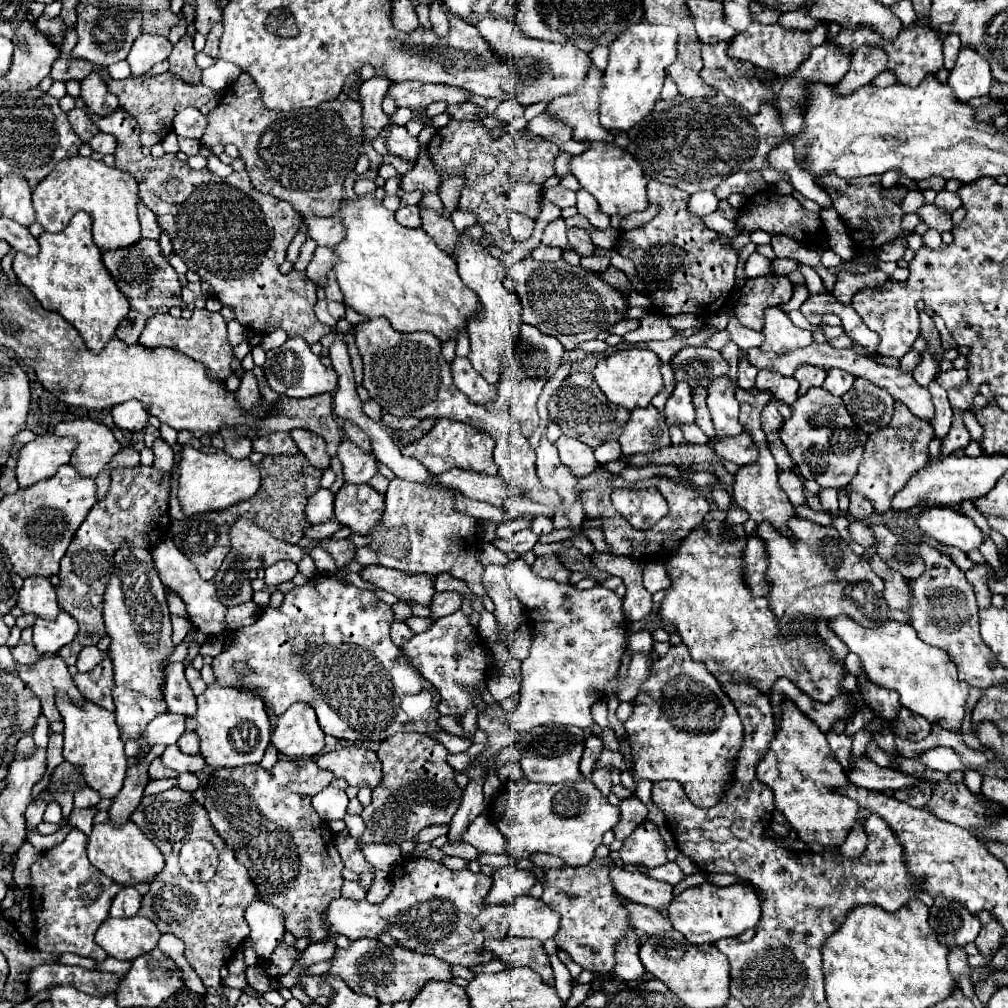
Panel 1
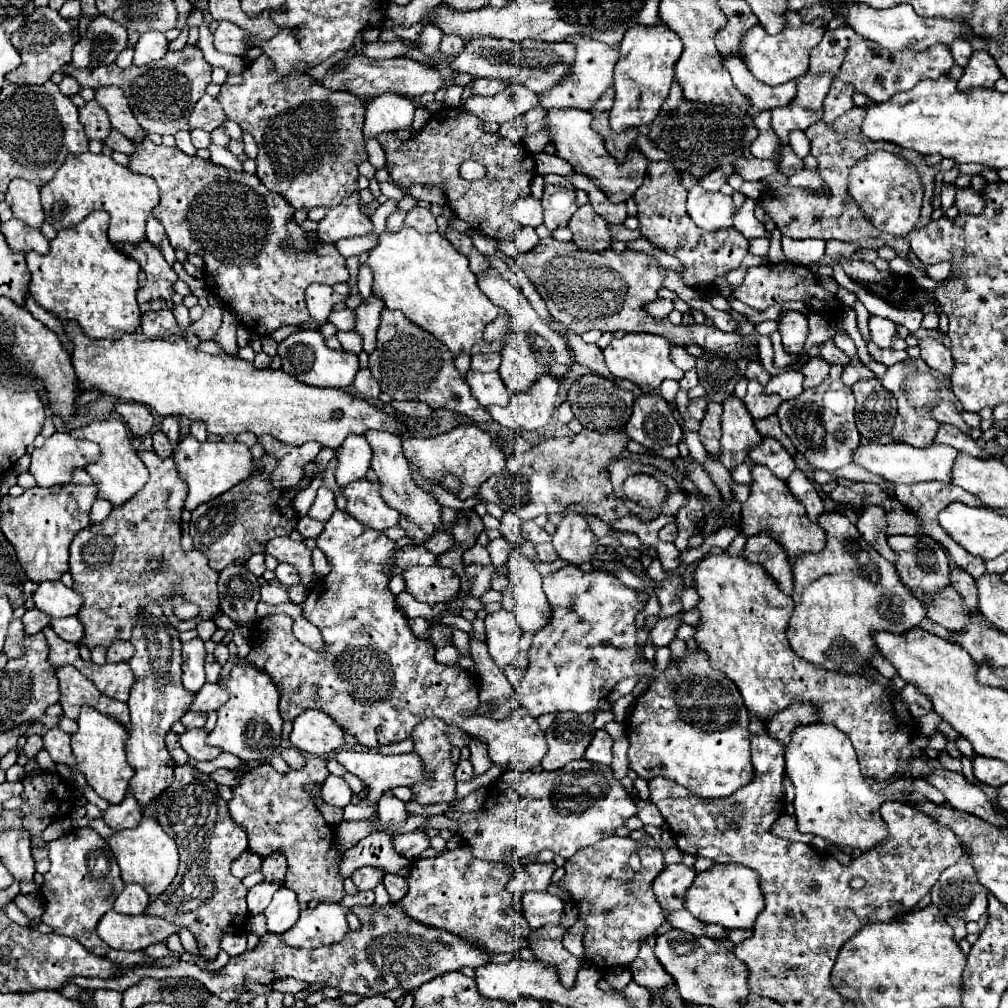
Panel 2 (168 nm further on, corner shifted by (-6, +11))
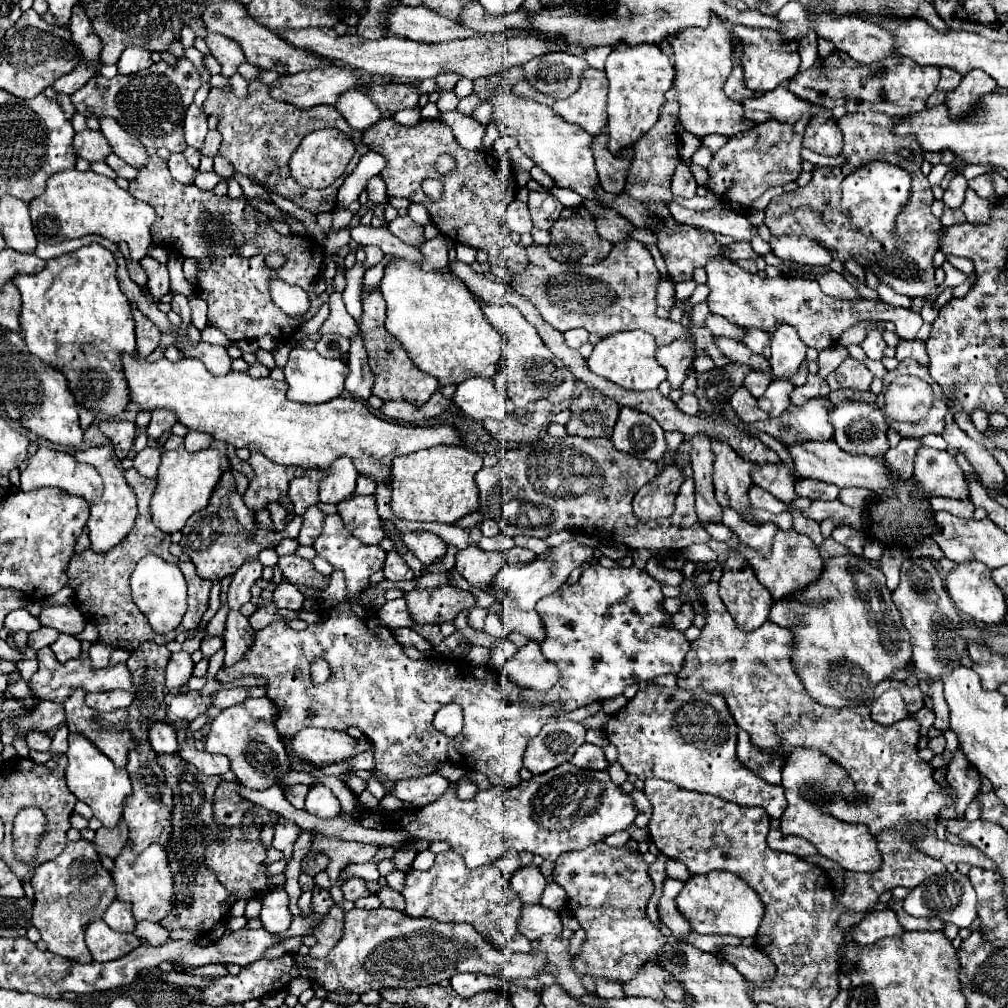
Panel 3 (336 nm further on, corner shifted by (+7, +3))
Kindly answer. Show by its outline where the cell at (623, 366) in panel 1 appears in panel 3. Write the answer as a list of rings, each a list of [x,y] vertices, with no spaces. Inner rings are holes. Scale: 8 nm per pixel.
[[[639,329],[637,331],[617,331],[617,333],[603,337],[599,343],[595,343],[595,349],[591,357],[587,359],[587,365],[591,373],[605,377],[619,387],[633,389],[633,391],[649,391],[649,389],[657,389],[659,383],[665,381],[667,377],[667,371],[659,367],[655,359],[655,349],[657,345],[655,345],[653,335],[645,331],[639,331]]]

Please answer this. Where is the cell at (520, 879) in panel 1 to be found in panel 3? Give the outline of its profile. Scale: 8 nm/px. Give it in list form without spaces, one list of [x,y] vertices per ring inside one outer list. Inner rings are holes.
[[[535,863],[521,867],[511,879],[511,887],[515,893],[521,895],[523,903],[539,903],[545,885],[547,881]]]

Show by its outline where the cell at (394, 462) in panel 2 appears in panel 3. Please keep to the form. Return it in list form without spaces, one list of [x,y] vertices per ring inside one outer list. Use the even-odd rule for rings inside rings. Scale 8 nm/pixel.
[[[417,531],[417,533],[397,533],[405,545],[409,547],[409,551],[423,563],[423,565],[431,565],[437,563],[445,557],[447,545],[435,535],[435,533],[427,533],[427,531]]]

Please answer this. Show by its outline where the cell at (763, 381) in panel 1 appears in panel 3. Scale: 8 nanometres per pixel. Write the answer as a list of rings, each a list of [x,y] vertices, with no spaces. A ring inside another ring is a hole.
[[[775,379],[775,381],[767,387],[767,391],[763,393],[763,397],[757,399],[759,409],[765,411],[765,413],[771,415],[771,417],[781,415],[781,413],[791,405],[789,395],[791,395],[793,387],[795,387],[795,385],[793,385],[789,379]]]

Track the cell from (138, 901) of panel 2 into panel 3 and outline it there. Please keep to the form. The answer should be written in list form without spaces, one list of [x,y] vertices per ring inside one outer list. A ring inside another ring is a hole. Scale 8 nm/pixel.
[[[113,901],[103,915],[103,921],[119,933],[131,933],[135,929],[135,919],[131,915],[131,905],[123,901]]]

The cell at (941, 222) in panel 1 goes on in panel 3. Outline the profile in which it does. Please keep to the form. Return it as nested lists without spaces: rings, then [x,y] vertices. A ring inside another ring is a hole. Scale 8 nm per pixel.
[[[967,189],[965,201],[961,205],[961,211],[967,217],[967,223],[989,223],[991,209],[993,209],[993,203],[989,199],[981,199],[973,189]]]

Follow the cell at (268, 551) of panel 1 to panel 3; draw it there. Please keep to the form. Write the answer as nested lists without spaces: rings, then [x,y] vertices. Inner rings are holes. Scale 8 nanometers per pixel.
[[[285,555],[279,557],[277,567],[281,569],[283,577],[293,585],[307,585],[315,589],[327,589],[329,587],[329,575],[321,575],[311,561],[301,559],[299,555]]]

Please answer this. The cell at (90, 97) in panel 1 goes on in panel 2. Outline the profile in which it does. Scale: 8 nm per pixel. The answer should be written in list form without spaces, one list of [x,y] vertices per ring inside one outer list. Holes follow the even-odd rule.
[[[100,87],[100,89],[96,89],[96,101],[100,103],[100,107],[106,109],[112,127],[118,129],[122,135],[126,135],[130,141],[138,141],[142,135],[146,135],[140,129],[134,113],[130,111],[126,95],[120,87]]]

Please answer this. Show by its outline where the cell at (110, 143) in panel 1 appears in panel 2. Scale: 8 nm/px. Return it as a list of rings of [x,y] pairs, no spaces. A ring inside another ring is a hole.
[[[116,129],[110,131],[110,135],[108,135],[108,139],[104,141],[104,145],[108,145],[112,151],[120,151],[120,153],[126,153],[126,155],[130,155],[130,151],[134,149],[134,147],[132,147],[132,141],[126,139],[122,133],[118,133]]]

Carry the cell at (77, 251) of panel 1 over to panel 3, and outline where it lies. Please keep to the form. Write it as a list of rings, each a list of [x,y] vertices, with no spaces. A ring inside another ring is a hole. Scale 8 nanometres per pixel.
[[[93,243],[49,259],[47,267],[37,275],[17,275],[13,279],[23,299],[21,329],[29,353],[67,375],[69,391],[77,405],[107,417],[121,415],[131,401],[121,371],[121,355],[137,353],[135,321],[129,301],[119,289],[115,271],[113,253]],[[73,371],[83,371],[85,377],[73,377]]]

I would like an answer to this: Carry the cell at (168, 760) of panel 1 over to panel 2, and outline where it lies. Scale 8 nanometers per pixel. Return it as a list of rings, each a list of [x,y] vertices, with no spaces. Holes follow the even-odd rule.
[[[190,729],[180,735],[182,749],[196,761],[212,761],[220,755],[218,747],[206,745],[206,731],[204,729]]]

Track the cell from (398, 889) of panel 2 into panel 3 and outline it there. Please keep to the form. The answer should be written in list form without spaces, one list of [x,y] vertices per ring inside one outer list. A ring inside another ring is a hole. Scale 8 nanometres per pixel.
[[[383,887],[377,897],[383,901],[383,907],[391,907],[391,909],[397,909],[397,911],[403,911],[405,909],[405,901],[403,901],[403,895],[399,891],[393,891],[391,887]]]

